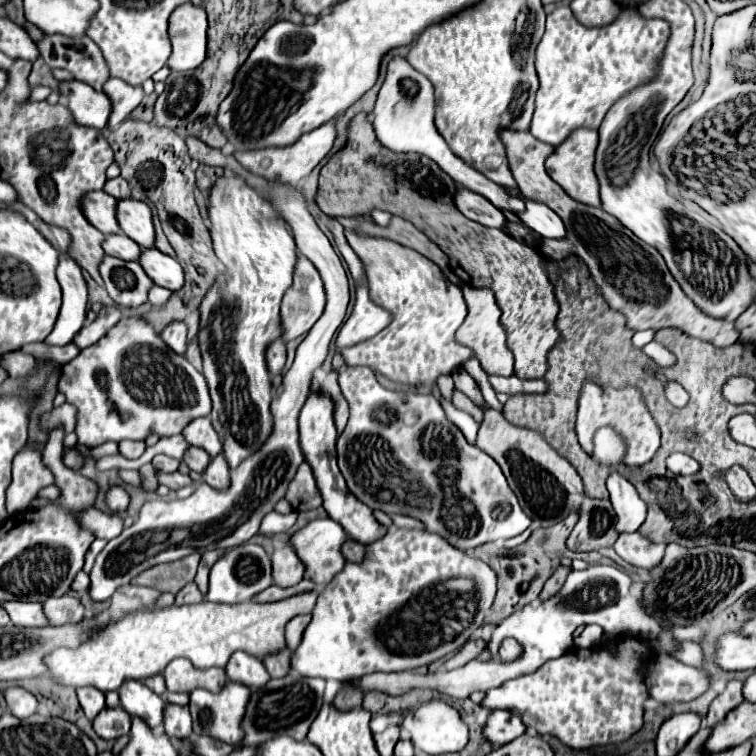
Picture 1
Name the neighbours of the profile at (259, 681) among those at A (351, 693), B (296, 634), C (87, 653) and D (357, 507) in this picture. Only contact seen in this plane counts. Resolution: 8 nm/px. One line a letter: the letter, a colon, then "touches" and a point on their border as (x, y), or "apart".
A: apart
B: apart
C: touches (242, 651)
D: apart

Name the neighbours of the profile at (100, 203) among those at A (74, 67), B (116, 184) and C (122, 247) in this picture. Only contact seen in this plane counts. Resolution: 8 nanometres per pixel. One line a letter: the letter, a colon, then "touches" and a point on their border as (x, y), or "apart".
A: apart
B: touches (110, 194)
C: touches (113, 233)

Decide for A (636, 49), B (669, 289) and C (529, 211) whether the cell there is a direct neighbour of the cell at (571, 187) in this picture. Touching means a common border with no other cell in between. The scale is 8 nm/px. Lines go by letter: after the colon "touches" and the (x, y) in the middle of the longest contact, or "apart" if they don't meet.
A: touches (573, 131)
B: touches (562, 187)
C: apart

